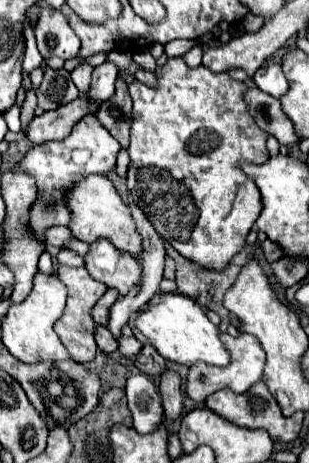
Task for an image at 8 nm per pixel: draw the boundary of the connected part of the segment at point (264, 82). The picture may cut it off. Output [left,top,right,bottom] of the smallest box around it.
[253,63,287,97]

